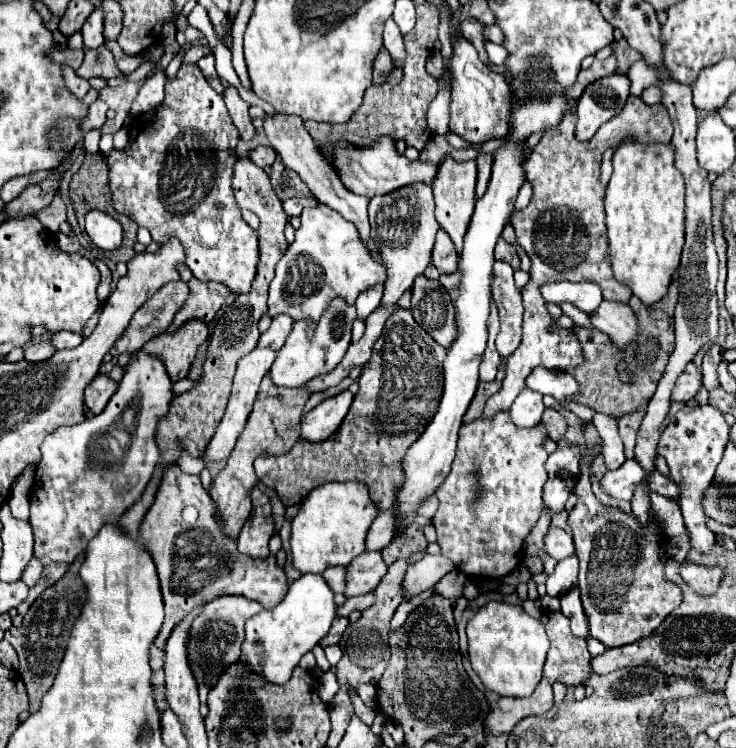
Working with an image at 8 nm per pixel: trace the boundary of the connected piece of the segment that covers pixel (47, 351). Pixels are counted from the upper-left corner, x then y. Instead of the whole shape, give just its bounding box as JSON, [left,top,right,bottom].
[24,340,56,362]

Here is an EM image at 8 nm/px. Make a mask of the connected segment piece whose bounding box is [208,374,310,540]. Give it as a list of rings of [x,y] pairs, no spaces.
[[[270,374],[264,376],[260,390],[258,390],[258,398],[256,398],[254,408],[244,426],[244,432],[240,434],[240,438],[226,462],[226,468],[222,468],[218,472],[218,476],[212,480],[212,486],[208,492],[216,504],[216,522],[218,522],[220,530],[224,532],[224,536],[228,536],[230,540],[238,540],[240,528],[244,526],[244,522],[248,520],[248,514],[252,512],[250,492],[252,492],[254,484],[258,482],[258,478],[254,474],[254,466],[252,466],[254,458],[262,452],[284,454],[296,444],[298,422],[302,418],[302,408],[308,398],[310,398],[308,388],[280,388],[280,386],[272,384]]]

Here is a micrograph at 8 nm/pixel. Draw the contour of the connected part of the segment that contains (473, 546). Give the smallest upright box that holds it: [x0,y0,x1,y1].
[432,412,548,578]

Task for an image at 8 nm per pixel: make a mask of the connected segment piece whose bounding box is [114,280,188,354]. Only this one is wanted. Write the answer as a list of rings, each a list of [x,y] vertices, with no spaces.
[[[178,280],[170,282],[160,292],[156,292],[130,320],[124,334],[114,344],[114,354],[134,354],[140,350],[150,338],[164,332],[178,308],[184,304],[188,296],[188,284]]]

